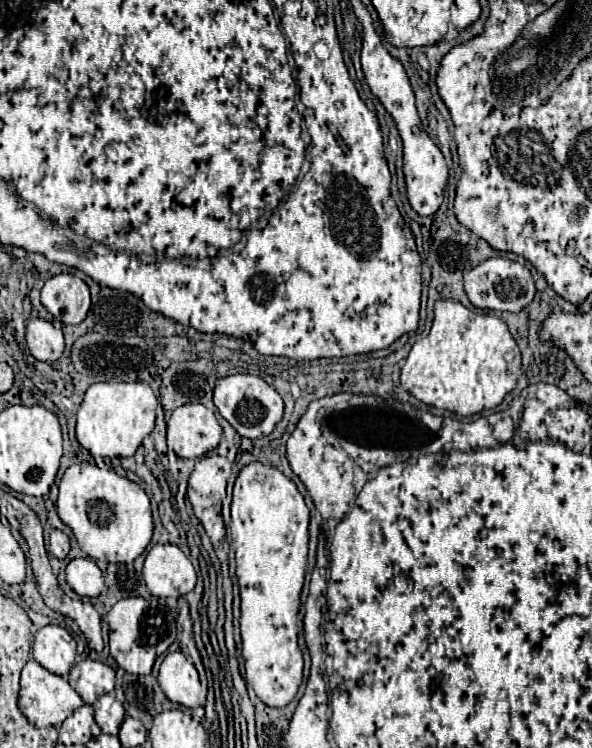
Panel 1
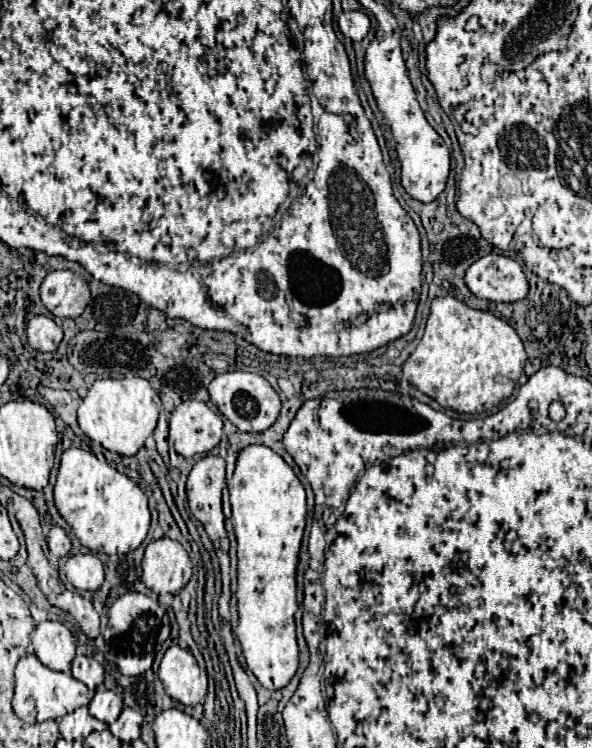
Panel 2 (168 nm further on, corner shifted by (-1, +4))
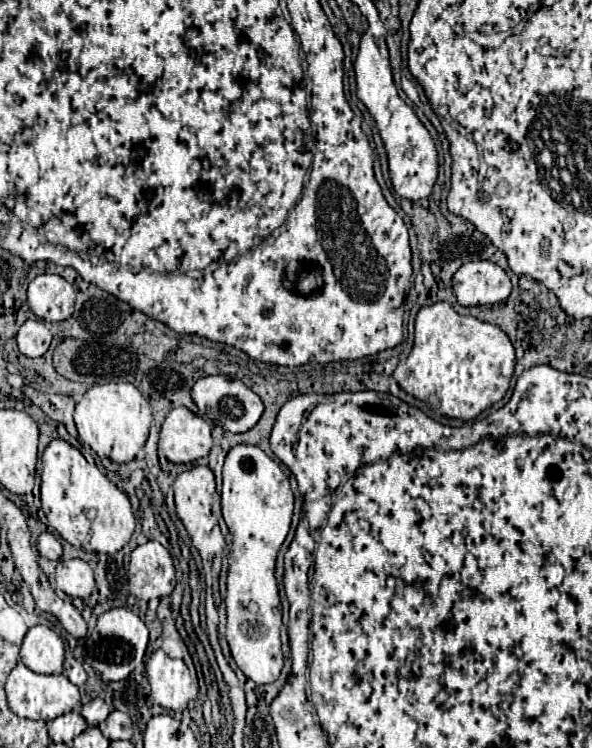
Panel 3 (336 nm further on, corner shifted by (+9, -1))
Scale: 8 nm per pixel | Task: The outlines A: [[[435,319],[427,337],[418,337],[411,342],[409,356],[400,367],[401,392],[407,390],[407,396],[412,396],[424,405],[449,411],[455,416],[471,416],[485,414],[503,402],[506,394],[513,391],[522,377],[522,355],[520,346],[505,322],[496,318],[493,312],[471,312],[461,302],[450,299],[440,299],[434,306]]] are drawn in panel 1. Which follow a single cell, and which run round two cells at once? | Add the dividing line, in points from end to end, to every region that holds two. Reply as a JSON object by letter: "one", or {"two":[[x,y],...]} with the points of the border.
{"A":"one"}

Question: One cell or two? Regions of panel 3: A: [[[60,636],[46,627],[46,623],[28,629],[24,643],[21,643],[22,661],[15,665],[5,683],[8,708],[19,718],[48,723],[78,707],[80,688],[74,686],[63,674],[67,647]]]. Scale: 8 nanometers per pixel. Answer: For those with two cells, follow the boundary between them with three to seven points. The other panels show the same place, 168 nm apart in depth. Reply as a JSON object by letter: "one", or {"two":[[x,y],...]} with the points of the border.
{"A":{"two":[[20,662],[23,662],[40,674],[62,674]]}}

